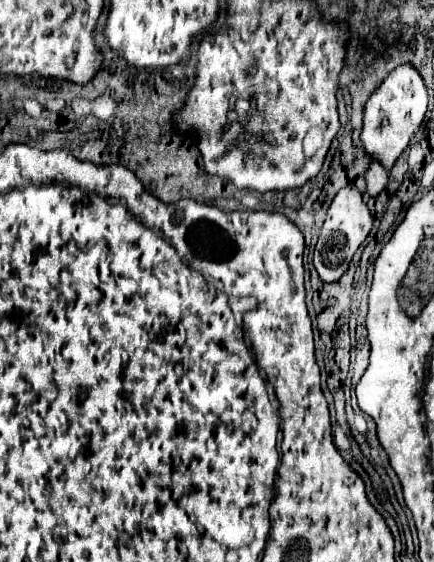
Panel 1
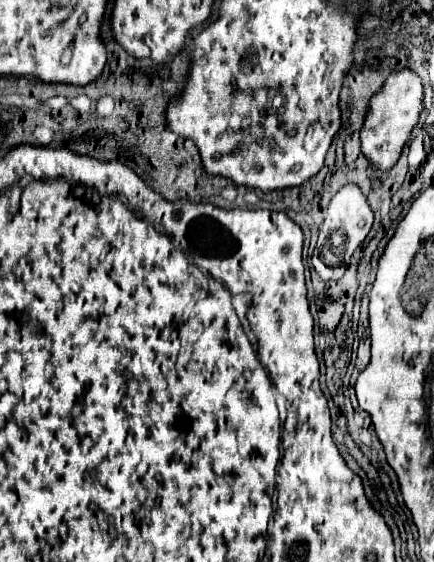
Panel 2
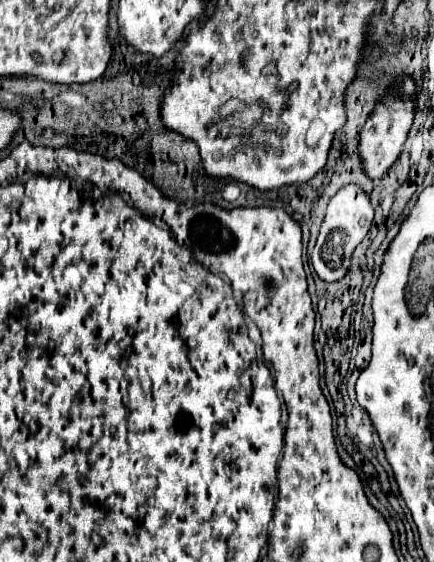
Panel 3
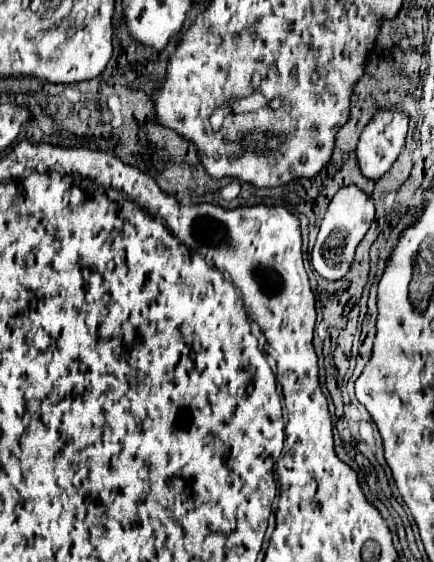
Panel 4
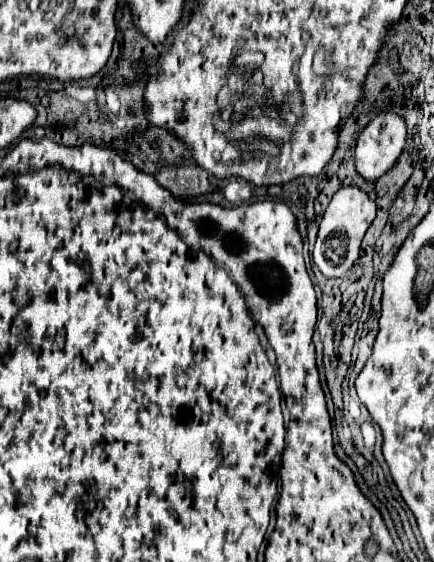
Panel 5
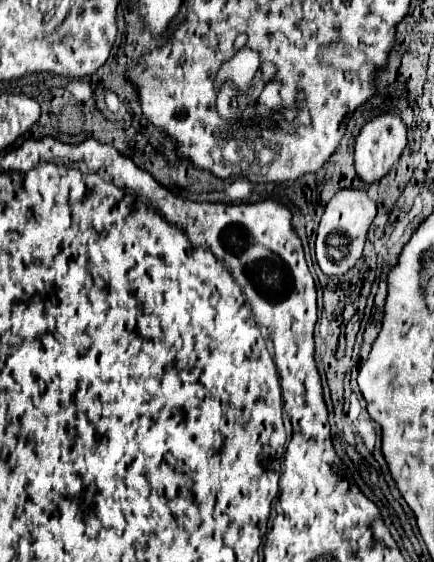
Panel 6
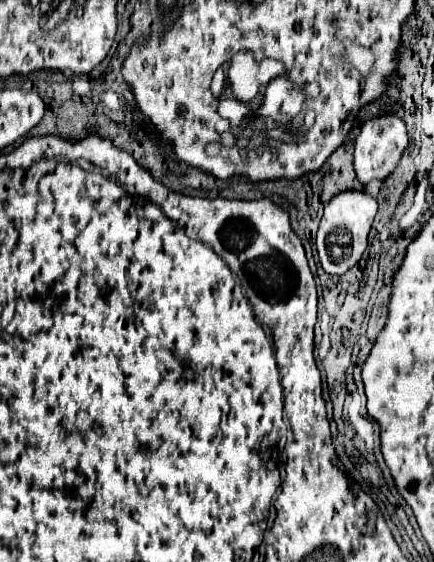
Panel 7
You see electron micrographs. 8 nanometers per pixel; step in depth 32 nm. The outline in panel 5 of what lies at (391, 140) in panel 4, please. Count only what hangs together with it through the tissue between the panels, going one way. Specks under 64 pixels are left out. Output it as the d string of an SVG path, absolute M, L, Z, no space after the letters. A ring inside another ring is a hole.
M378 114L356 142L356 170L366 180L378 180L398 160L406 144L406 120L400 114Z

